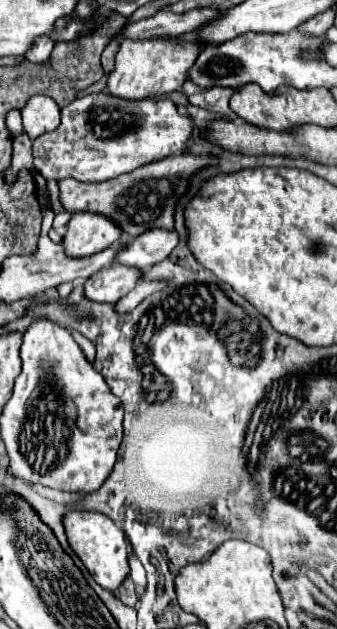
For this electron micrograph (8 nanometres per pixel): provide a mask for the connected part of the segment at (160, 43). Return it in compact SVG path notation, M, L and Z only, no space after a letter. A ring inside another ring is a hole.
M155 36L145 40L123 40L115 54L115 70L109 74L107 90L125 100L143 100L179 90L187 80L189 68L195 64L203 44L189 36Z

